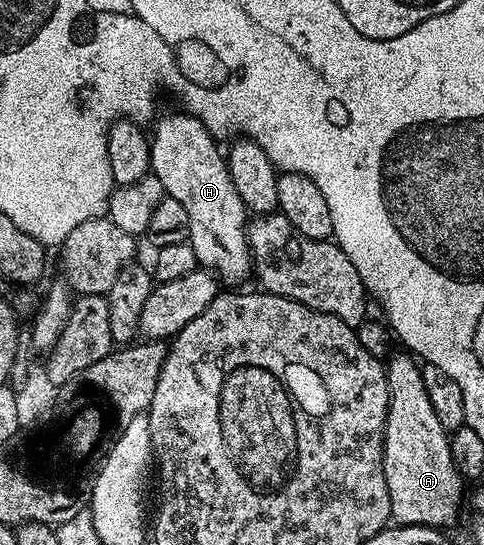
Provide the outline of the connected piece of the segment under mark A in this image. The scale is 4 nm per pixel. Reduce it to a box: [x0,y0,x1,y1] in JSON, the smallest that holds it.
[382,352,464,528]

